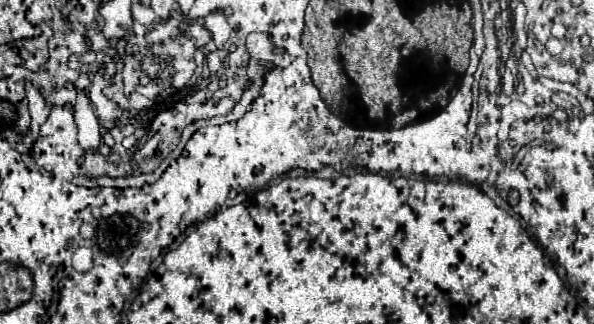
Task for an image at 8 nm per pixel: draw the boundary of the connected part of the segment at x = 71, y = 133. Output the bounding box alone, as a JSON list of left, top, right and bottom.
[30,104,82,158]

